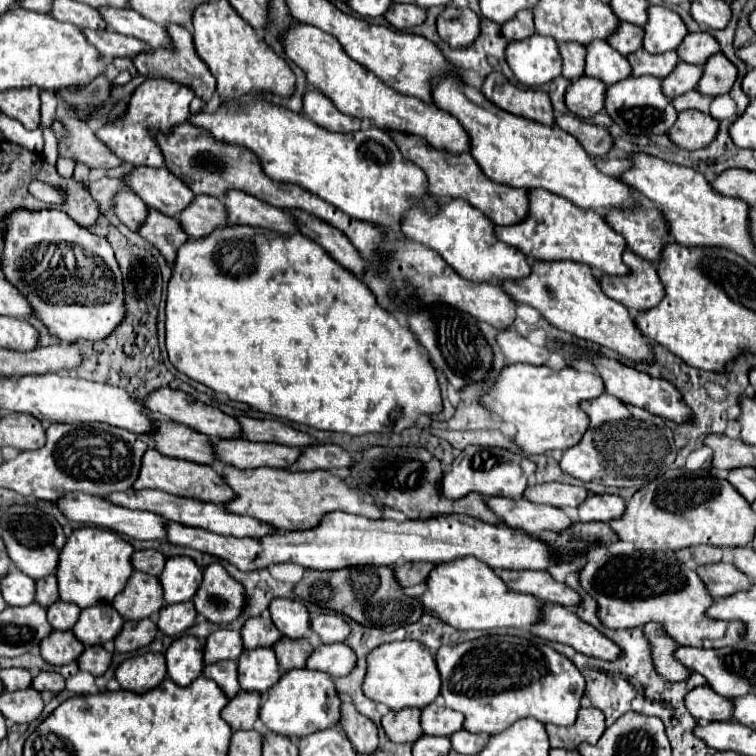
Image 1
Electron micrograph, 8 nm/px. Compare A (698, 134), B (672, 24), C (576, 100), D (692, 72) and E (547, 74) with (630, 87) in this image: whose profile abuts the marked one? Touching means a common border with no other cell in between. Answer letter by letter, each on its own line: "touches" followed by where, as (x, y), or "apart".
A: touches (672, 123)
B: apart
C: touches (604, 98)
D: touches (662, 91)
E: apart

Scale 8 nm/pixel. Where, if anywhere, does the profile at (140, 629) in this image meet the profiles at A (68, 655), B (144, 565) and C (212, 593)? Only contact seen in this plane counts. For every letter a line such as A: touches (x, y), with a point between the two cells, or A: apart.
A: apart
B: apart
C: apart

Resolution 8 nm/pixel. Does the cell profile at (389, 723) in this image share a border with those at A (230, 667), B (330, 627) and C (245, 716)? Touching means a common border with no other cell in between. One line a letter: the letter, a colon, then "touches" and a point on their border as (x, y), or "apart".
A: apart
B: apart
C: apart

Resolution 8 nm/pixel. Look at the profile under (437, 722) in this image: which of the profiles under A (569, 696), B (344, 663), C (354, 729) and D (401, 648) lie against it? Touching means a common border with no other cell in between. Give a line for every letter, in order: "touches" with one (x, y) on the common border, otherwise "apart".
A: touches (453, 709)
B: apart
C: apart
D: touches (430, 702)

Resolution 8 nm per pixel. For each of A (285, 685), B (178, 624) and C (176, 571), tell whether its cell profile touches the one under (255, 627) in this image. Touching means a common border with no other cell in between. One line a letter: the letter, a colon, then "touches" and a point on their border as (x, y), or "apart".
A: apart
B: apart
C: apart

